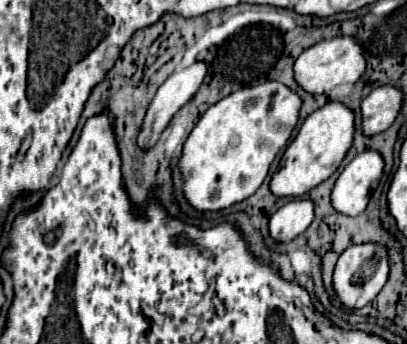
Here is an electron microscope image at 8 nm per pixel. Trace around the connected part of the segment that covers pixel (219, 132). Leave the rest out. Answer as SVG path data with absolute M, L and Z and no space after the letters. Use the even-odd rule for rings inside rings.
M281 82L245 86L213 104L183 146L183 190L191 206L197 210L221 210L249 198L263 184L275 156L291 138L301 106L301 96Z

